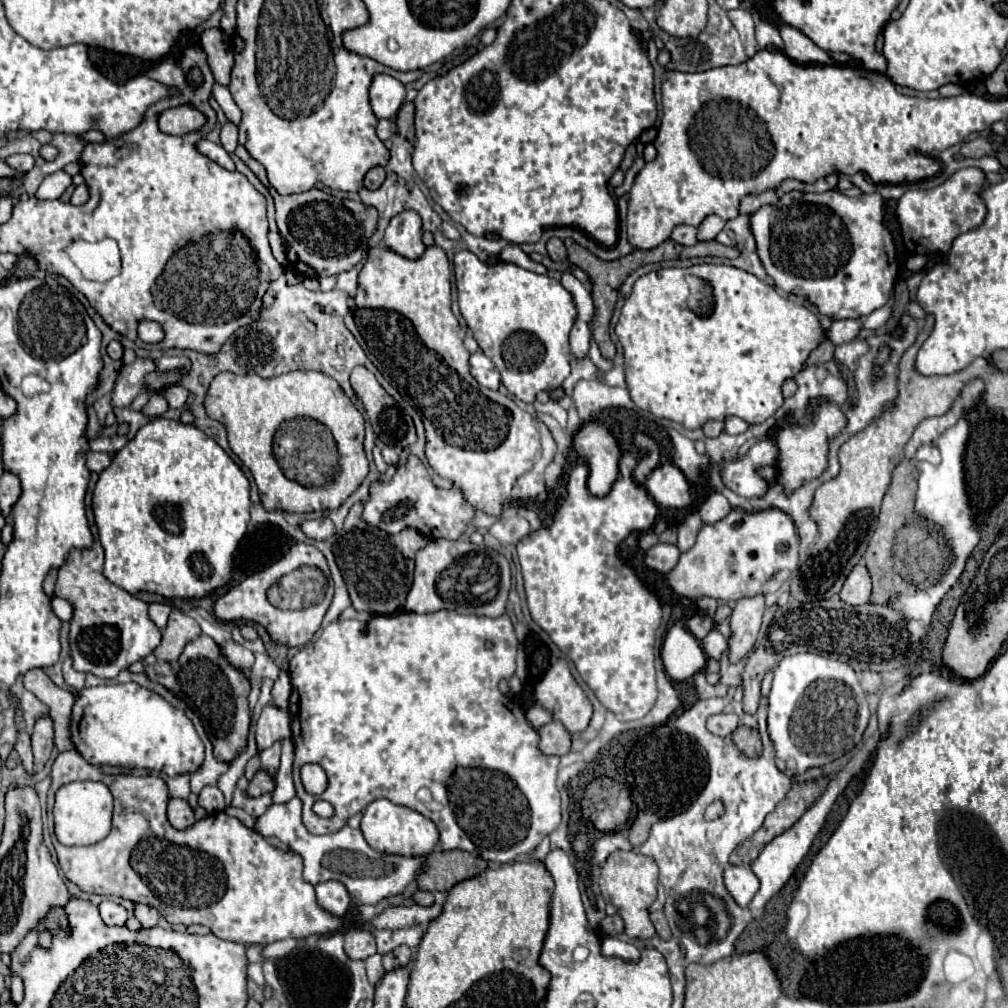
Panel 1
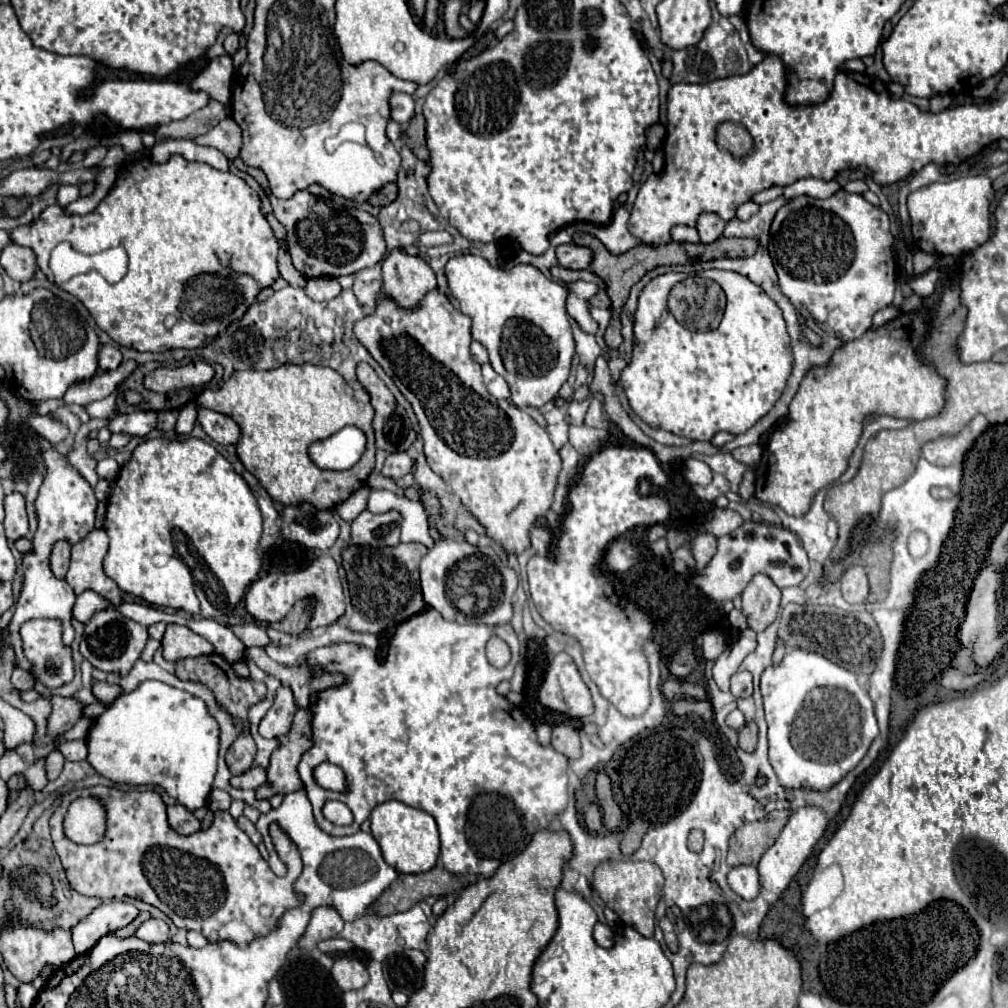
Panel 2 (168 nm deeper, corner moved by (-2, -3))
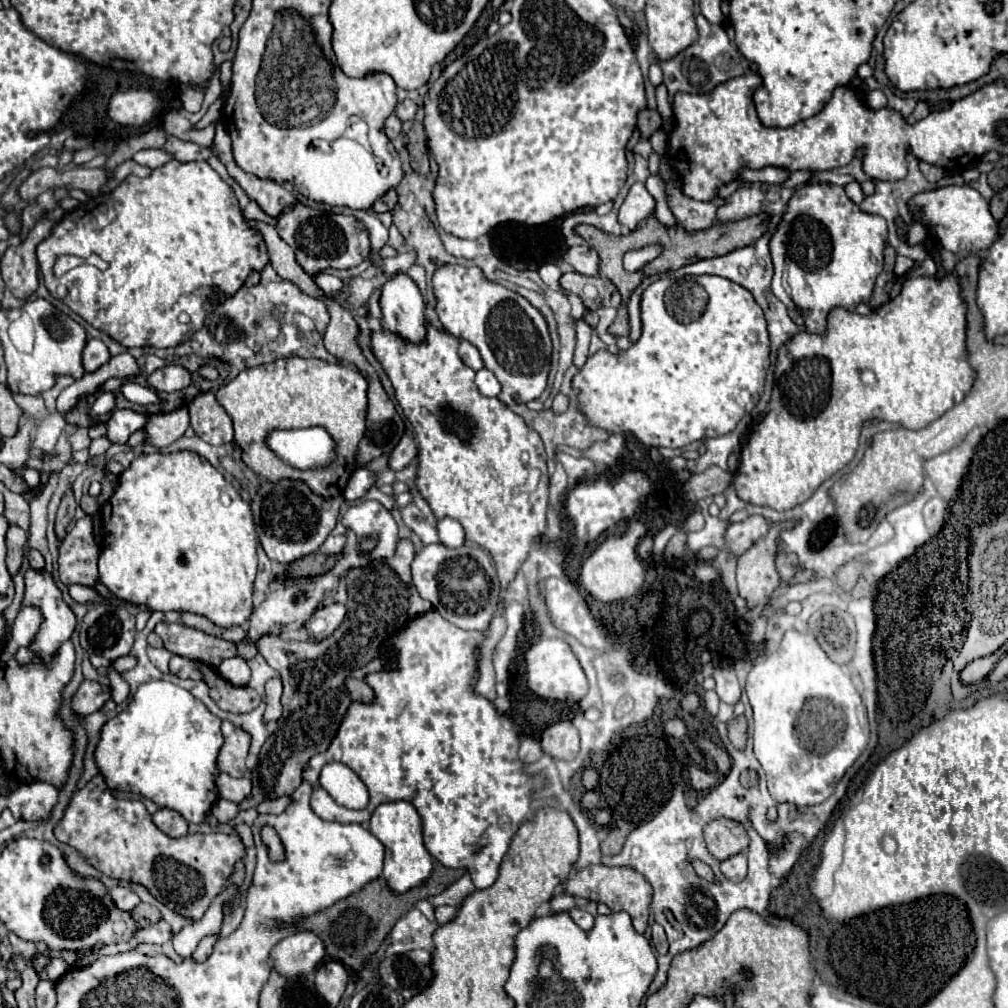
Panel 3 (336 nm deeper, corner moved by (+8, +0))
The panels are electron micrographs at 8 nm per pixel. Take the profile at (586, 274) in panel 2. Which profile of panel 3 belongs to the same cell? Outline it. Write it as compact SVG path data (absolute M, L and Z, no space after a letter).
M563 273L559 279L561 287L573 295L577 295L583 305L593 311L597 307L619 307L621 305L621 295L617 293L617 289L613 289L613 283L607 277L587 277L581 273Z

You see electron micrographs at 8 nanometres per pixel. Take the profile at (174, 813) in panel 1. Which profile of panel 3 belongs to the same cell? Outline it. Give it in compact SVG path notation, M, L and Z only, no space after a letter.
M161 807L155 815L153 815L153 823L167 835L171 837L183 837L187 835L187 821L173 809Z

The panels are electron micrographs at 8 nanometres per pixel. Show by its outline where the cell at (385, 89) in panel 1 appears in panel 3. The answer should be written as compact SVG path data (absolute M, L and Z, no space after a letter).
M403 99L397 107L395 107L395 115L401 119L401 121L411 121L415 117L415 111L417 111L417 105L411 101L411 99Z

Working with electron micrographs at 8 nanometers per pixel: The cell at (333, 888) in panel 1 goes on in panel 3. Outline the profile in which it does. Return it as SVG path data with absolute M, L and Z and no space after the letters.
M299 931L273 947L275 969L285 977L301 977L315 969L325 955L323 941L313 931Z

